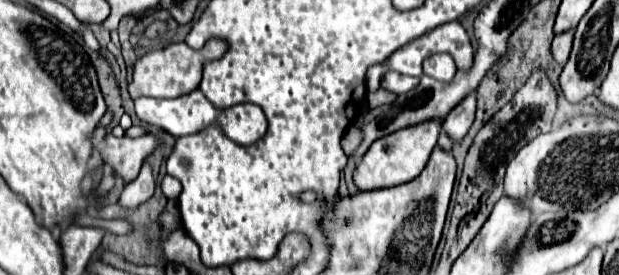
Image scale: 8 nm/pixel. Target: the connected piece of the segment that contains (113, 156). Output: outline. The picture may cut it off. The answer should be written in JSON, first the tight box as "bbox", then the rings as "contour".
{"bbox":[101,133,163,183],"contour":[[[109,133],[107,135],[107,149],[101,155],[103,155],[103,161],[115,169],[119,179],[129,183],[139,175],[141,163],[151,153],[155,153],[161,145],[163,145],[163,141],[151,133],[137,137],[137,139],[115,137]]]}

